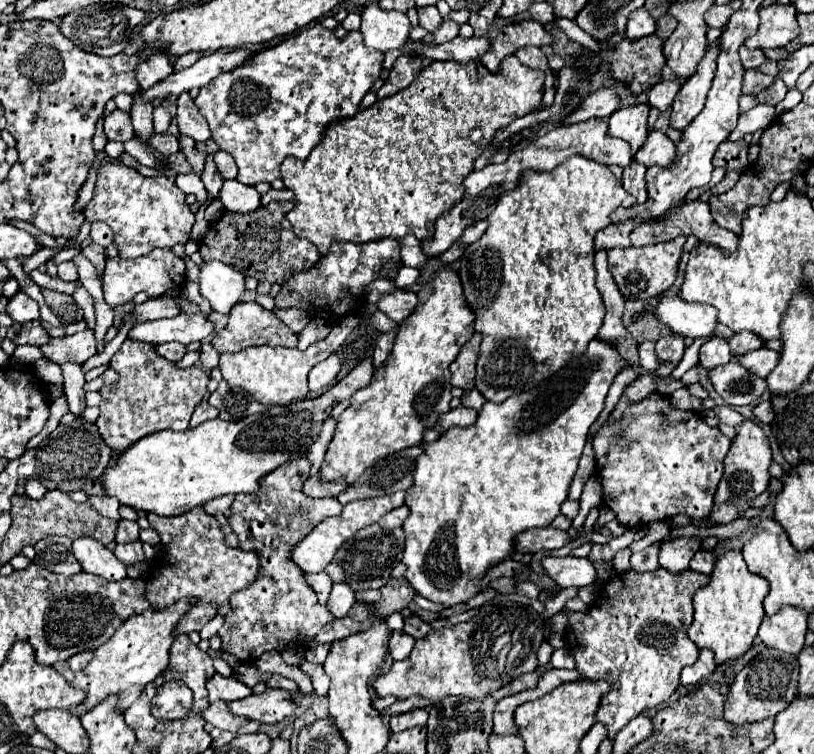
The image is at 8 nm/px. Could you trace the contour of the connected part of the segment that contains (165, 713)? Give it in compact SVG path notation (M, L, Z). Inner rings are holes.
M178 680L164 682L154 700L152 700L152 714L160 720L181 719L190 712L192 704L192 692L186 688L186 684Z

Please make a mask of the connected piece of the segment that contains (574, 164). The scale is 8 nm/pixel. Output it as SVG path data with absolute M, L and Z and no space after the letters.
M572 156L568 158L566 162L562 162L558 168L554 168L552 172L526 172L522 176L522 182L516 190L512 192L506 192L502 194L502 198L498 200L498 206L496 210L488 216L488 230L486 234L470 244L464 254L460 258L460 268L458 268L458 276L462 280L462 288L464 288L464 296L466 296L466 302L470 306L470 310L476 314L476 320L474 320L474 330L478 330L482 334L482 346L480 346L480 358L478 358L478 366L476 366L476 380L474 380L474 386L482 392L482 396L490 402L504 402L506 398L514 396L514 394L522 394L526 390L532 390L534 386L538 386L542 380L550 378L554 372L558 372L560 368L564 368L566 364L574 362L576 358L582 356L582 352L588 348L590 340L596 338L598 334L598 328L602 326L602 316L604 316L604 302L602 302L602 296L594 284L594 234L602 228L606 228L610 224L610 216L616 208L624 206L632 206L636 204L634 196L630 196L622 184L614 178L614 174L594 162L594 160L586 160L582 156Z

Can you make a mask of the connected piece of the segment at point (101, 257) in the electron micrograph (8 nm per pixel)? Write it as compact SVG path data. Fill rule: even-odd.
M92 243L82 249L81 252L90 260L90 262L92 262L92 264L94 264L99 279L102 279L106 264L105 248Z

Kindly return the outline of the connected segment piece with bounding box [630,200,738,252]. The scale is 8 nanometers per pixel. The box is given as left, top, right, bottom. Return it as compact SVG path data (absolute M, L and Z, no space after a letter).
M694 200L694 202L686 202L682 204L682 208L678 208L678 212L674 212L672 216L660 220L660 222L654 222L654 224L642 224L638 228L632 230L630 234L630 242L632 246L648 246L648 244L658 244L658 242L668 242L676 236L690 236L694 234L700 242L708 242L712 246L720 246L722 250L726 252L734 252L734 248L738 246L738 236L726 228L720 228L712 214L710 214L710 208L706 202L700 202L700 200Z

